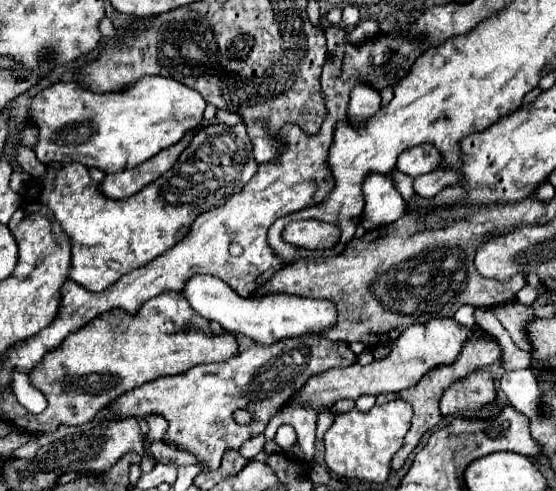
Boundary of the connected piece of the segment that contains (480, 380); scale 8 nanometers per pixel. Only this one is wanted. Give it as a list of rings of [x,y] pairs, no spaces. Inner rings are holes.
[[[481,368],[451,384],[441,396],[441,414],[457,414],[459,410],[477,410],[487,402],[495,400],[495,384],[491,374]]]

